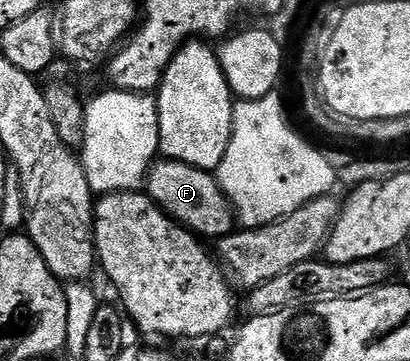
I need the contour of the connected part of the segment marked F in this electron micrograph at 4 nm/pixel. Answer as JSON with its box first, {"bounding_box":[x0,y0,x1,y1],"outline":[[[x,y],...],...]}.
{"bounding_box":[146,160,238,239],"outline":[[[157,160],[148,170],[146,192],[173,221],[192,230],[201,239],[225,237],[233,232],[237,224],[238,218],[232,202],[220,190],[220,182],[209,170],[195,169],[194,166],[181,161]]]}

